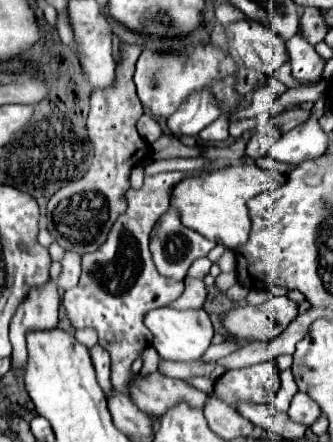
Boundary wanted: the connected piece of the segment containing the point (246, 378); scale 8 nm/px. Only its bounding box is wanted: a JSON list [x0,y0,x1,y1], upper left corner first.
[214,361,280,407]

